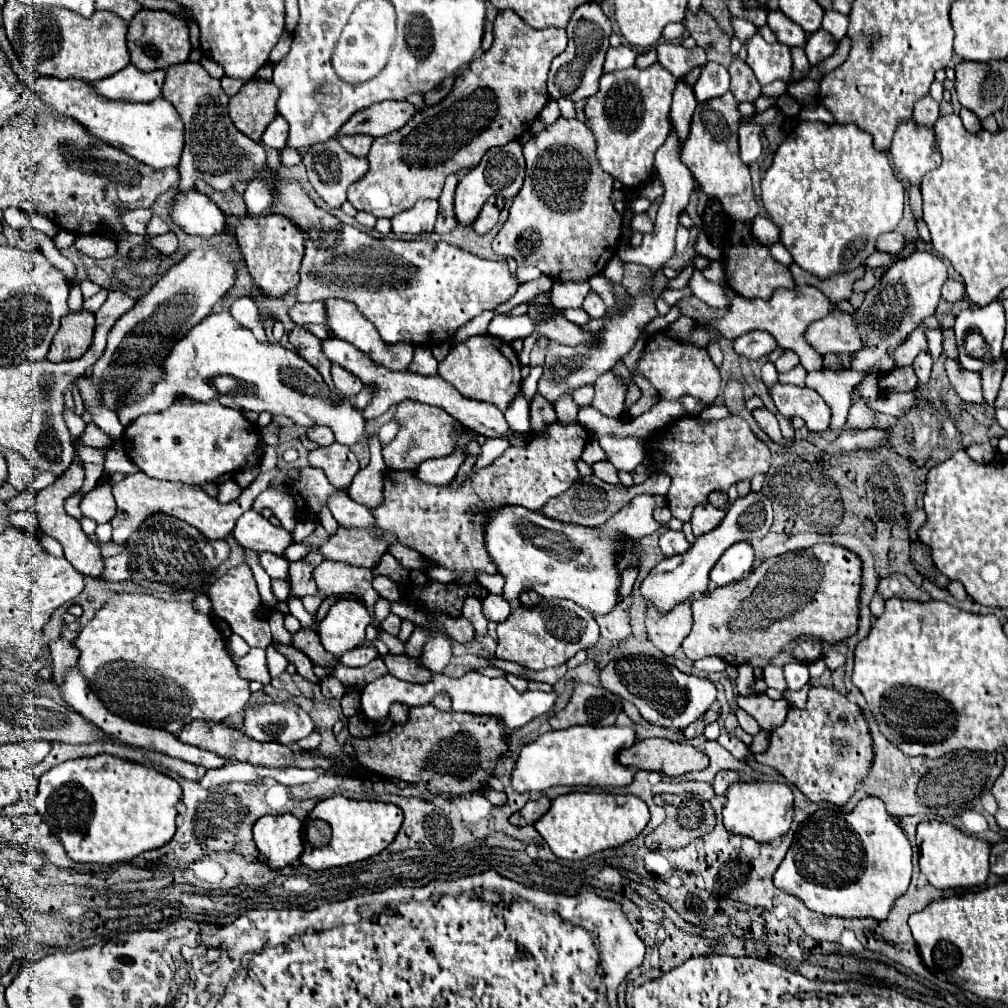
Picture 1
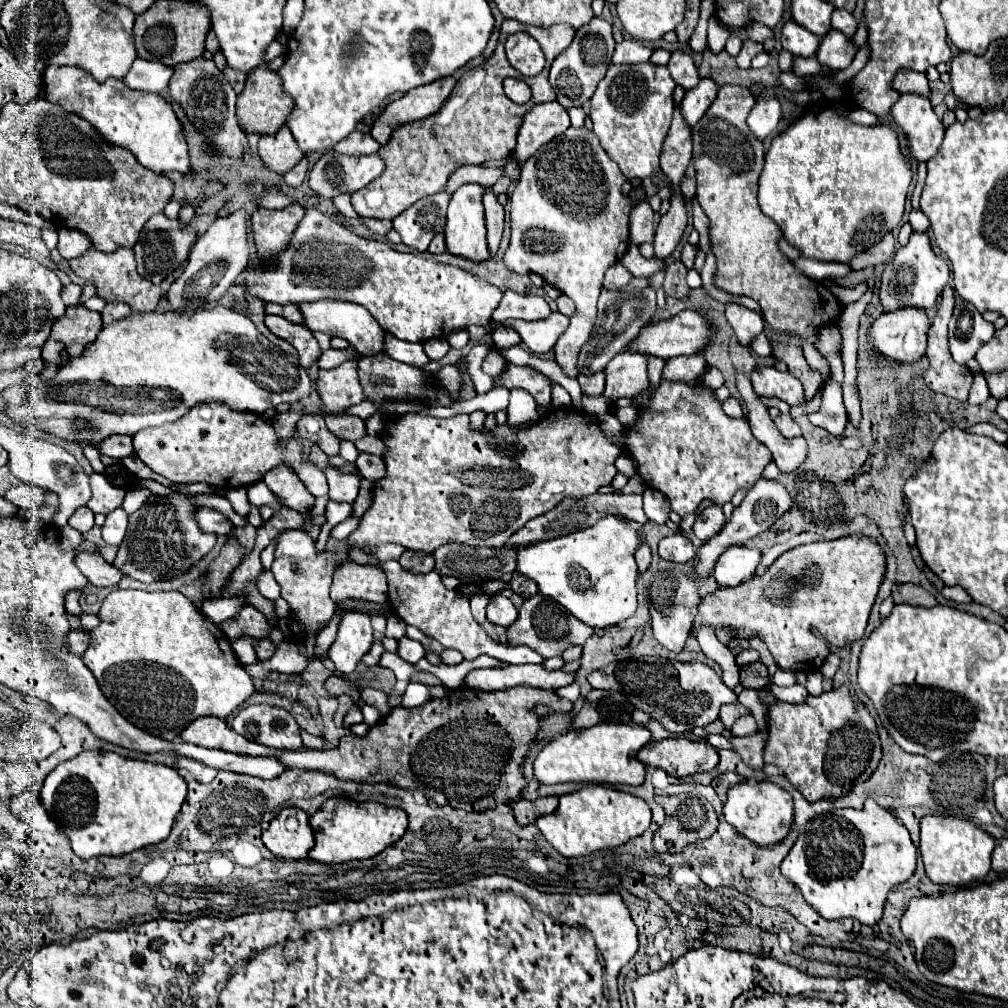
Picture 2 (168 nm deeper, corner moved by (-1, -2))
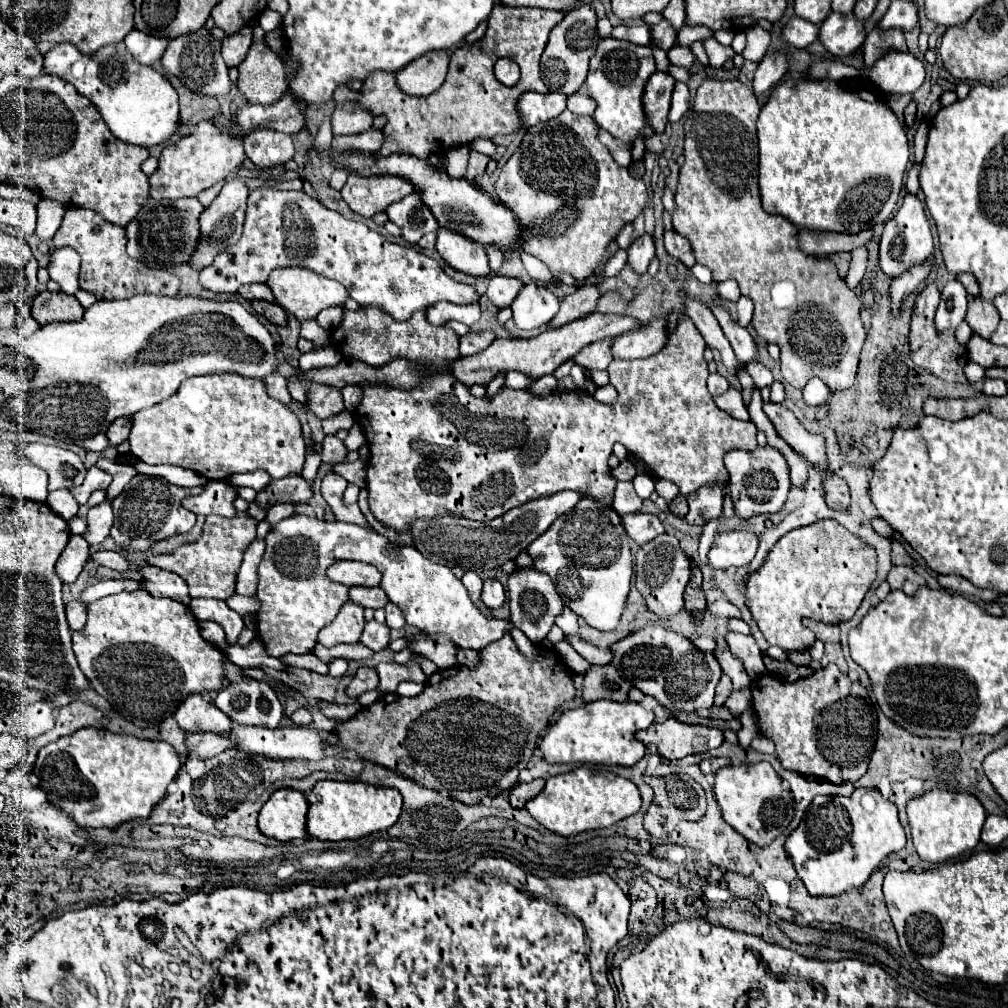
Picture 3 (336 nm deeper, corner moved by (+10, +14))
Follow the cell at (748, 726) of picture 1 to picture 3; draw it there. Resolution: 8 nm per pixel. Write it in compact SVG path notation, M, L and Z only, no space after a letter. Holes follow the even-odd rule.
M749 688L735 690L733 694L727 698L725 708L729 708L729 712L739 718L743 714L743 710L748 709L752 704L752 695Z

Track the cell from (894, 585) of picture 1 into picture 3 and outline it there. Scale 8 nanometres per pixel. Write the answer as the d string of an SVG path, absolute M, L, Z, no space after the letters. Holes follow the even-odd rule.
M893 566L887 574L887 582L891 590L903 590L905 594L915 594L919 588L927 586L925 578L915 574L909 566Z

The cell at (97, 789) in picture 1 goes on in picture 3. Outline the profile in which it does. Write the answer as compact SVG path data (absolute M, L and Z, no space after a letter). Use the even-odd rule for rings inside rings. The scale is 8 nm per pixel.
M83 728L57 742L47 744L39 750L35 762L35 774L39 776L39 786L45 790L47 800L65 810L73 822L81 828L111 828L115 830L123 822L135 818L149 818L153 806L165 796L167 786L179 772L179 756L167 742L139 740L133 736L119 736L99 728Z

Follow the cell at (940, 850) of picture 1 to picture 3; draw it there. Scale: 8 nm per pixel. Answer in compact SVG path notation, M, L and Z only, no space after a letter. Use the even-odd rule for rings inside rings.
M931 790L923 796L909 800L907 816L919 858L927 862L947 862L965 852L971 852L977 846L987 812L983 810L981 802L971 794Z

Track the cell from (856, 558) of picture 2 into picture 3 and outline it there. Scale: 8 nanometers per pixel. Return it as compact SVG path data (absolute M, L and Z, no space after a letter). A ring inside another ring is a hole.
M821 520L811 526L795 528L775 542L761 568L745 578L745 604L770 646L778 646L785 652L809 650L815 640L807 638L811 630L807 630L801 620L807 617L825 624L839 624L853 618L863 596L875 580L875 566L877 552L871 544L849 532L837 520Z

